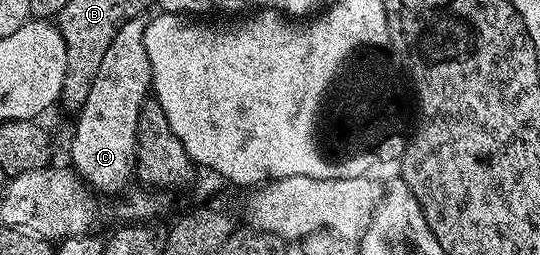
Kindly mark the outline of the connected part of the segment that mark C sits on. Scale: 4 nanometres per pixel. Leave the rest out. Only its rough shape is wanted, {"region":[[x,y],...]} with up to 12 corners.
{"region":[[145,16],[116,31],[76,113],[69,164],[94,191],[136,173],[152,89]]}

